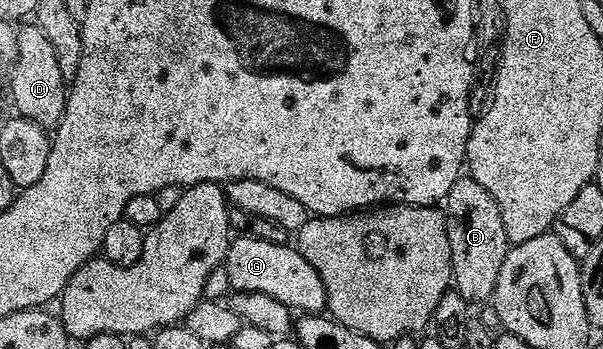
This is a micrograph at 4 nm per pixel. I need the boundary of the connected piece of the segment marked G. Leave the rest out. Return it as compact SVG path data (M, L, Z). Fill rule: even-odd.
M242 236L238 240L237 237L231 243L224 267L235 293L268 294L268 298L276 298L276 302L298 314L322 314L327 311L324 282L298 253L297 247L274 244L268 238L257 240L254 236Z

